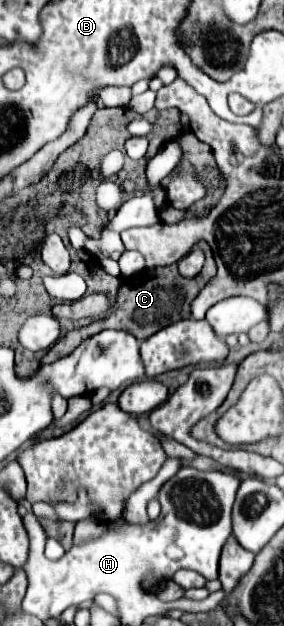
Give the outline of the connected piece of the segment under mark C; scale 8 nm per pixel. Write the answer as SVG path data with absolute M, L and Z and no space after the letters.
M199 242L199 248L205 250L207 260L205 260L205 268L201 270L199 276L195 278L183 278L179 274L175 274L175 264L167 266L167 268L151 268L151 270L143 270L137 276L125 278L121 288L119 288L119 296L115 302L115 312L111 316L107 316L107 320L95 320L85 328L73 330L69 332L65 338L61 338L55 344L55 360L71 354L85 338L105 330L105 328L115 328L115 330L127 330L131 332L137 340L147 340L149 336L153 336L155 332L163 330L169 324L175 324L179 320L187 320L191 318L191 302L197 298L199 290L215 276L217 268L215 268L215 260L211 254L211 248L207 246L207 242Z

